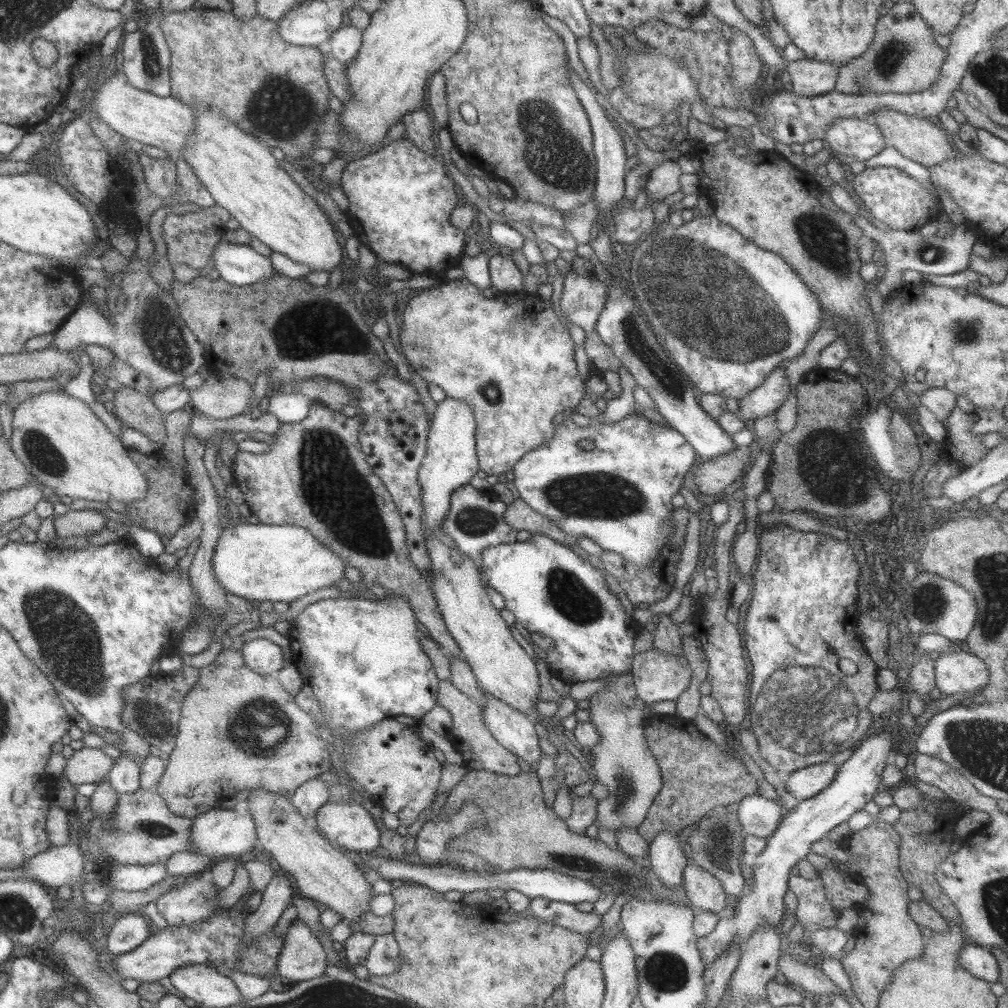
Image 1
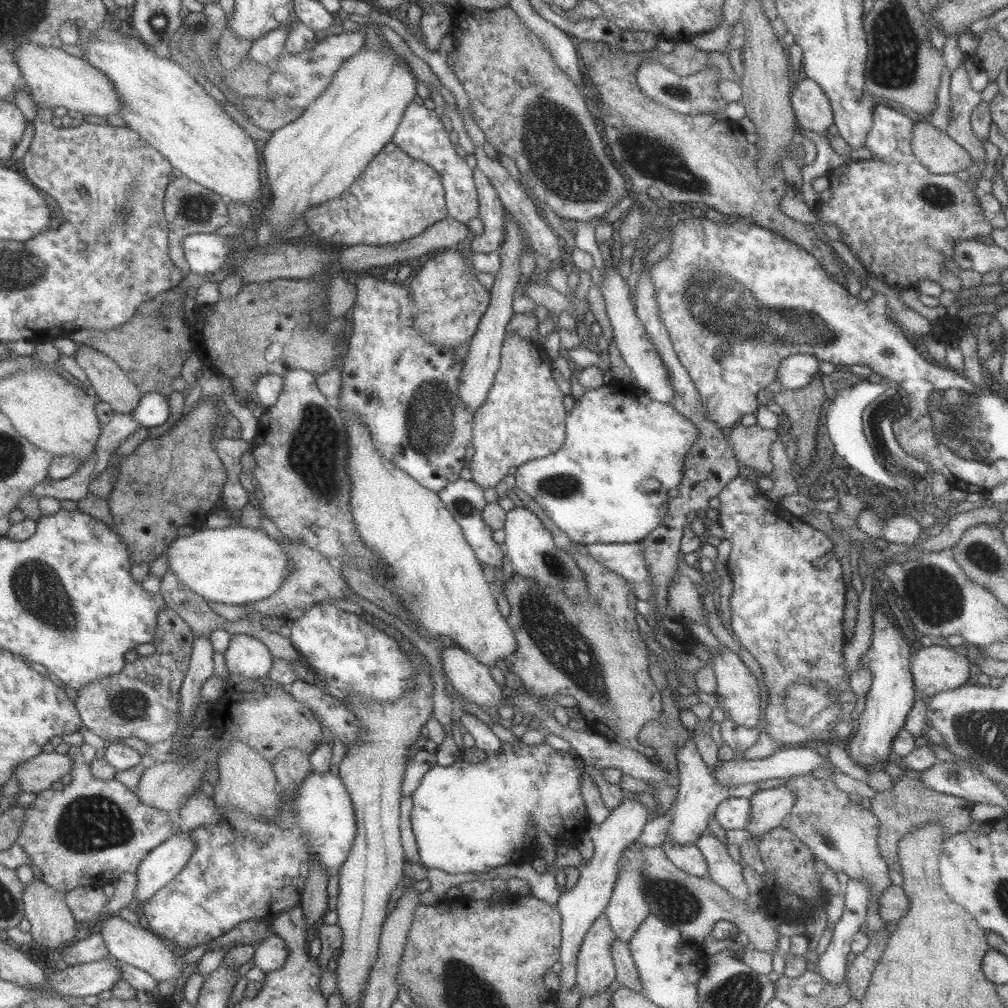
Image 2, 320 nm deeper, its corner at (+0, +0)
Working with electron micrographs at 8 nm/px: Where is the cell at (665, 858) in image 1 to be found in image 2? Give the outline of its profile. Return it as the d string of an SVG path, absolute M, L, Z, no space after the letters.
M694 731L689 732L690 735L683 746L675 753L678 789L676 799L672 804L672 819L665 833L665 840L675 842L675 844L695 844L701 832L705 832L708 828L709 814L714 813L719 802L731 796L729 787L722 787L716 782L706 762L701 758L693 744L693 733Z

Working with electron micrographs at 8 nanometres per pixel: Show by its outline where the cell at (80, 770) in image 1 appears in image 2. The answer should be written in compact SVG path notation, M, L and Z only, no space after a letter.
M41 751L29 760L14 766L11 778L16 780L20 791L36 793L49 789L52 782L69 772L71 765L66 753Z

